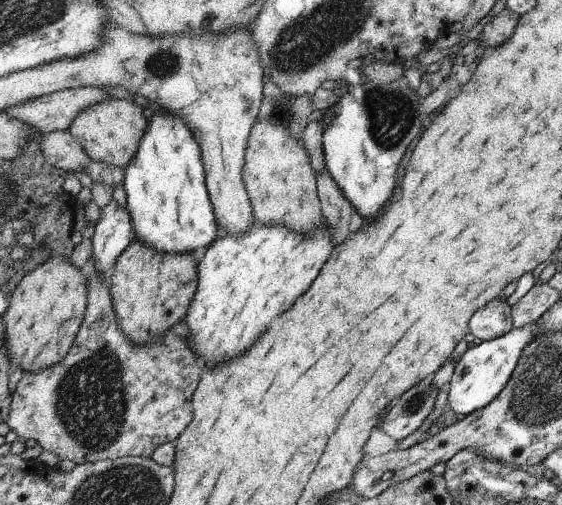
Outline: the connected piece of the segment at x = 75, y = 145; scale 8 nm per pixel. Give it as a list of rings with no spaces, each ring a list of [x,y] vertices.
[[[69,131],[43,132],[38,139],[46,159],[68,173],[85,172],[90,157],[81,143]]]

